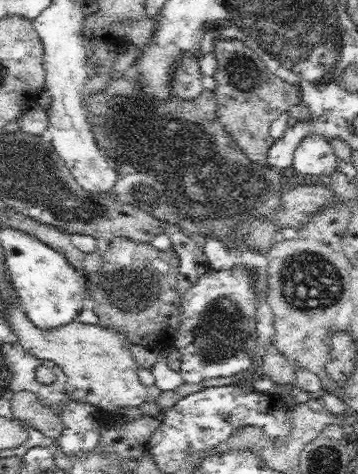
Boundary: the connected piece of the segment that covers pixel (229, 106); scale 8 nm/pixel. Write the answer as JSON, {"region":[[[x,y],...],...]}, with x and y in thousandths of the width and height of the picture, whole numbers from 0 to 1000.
{"region":[[[601,82],[595,103],[609,135],[595,158],[609,253],[701,340],[743,346],[751,312],[765,300],[751,283],[757,259],[838,213],[838,184],[751,152],[718,110],[668,82]]]}

